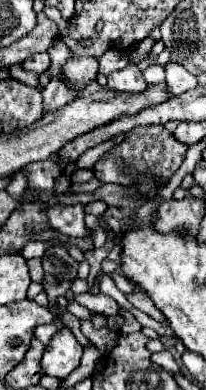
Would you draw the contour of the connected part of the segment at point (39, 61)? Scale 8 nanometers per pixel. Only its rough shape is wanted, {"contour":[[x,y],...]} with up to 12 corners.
{"contour":[[38,53],[22,63],[24,71],[40,75],[50,67],[48,53]]}

